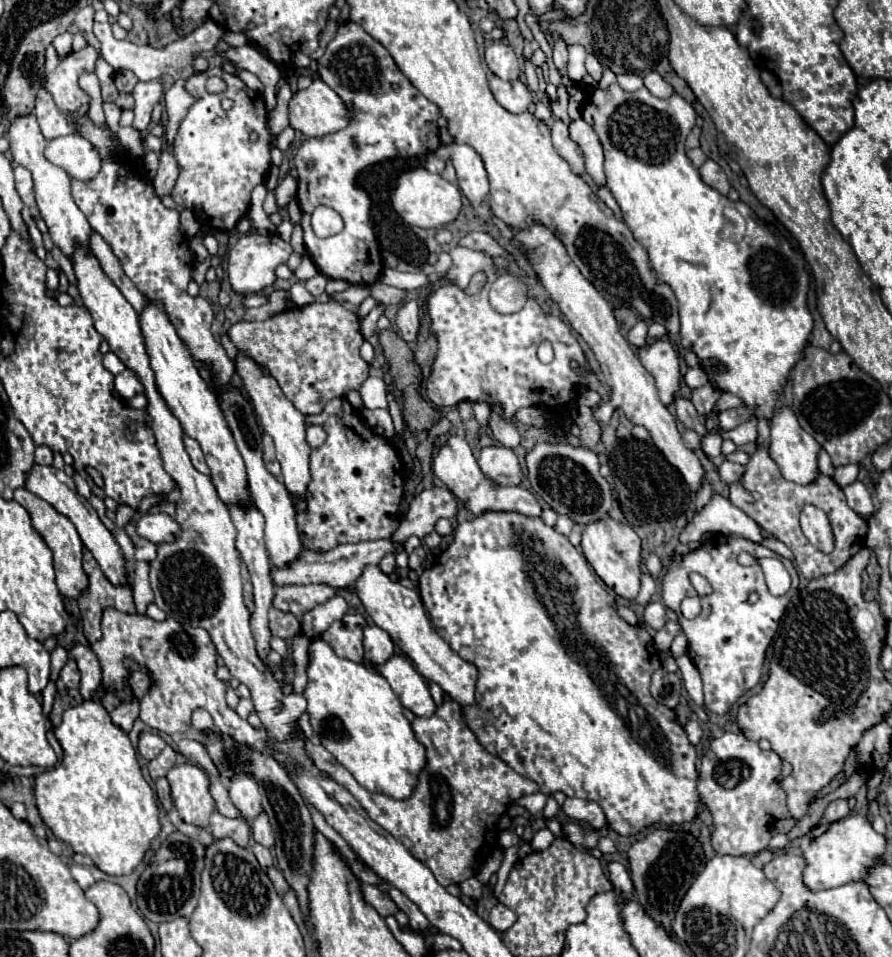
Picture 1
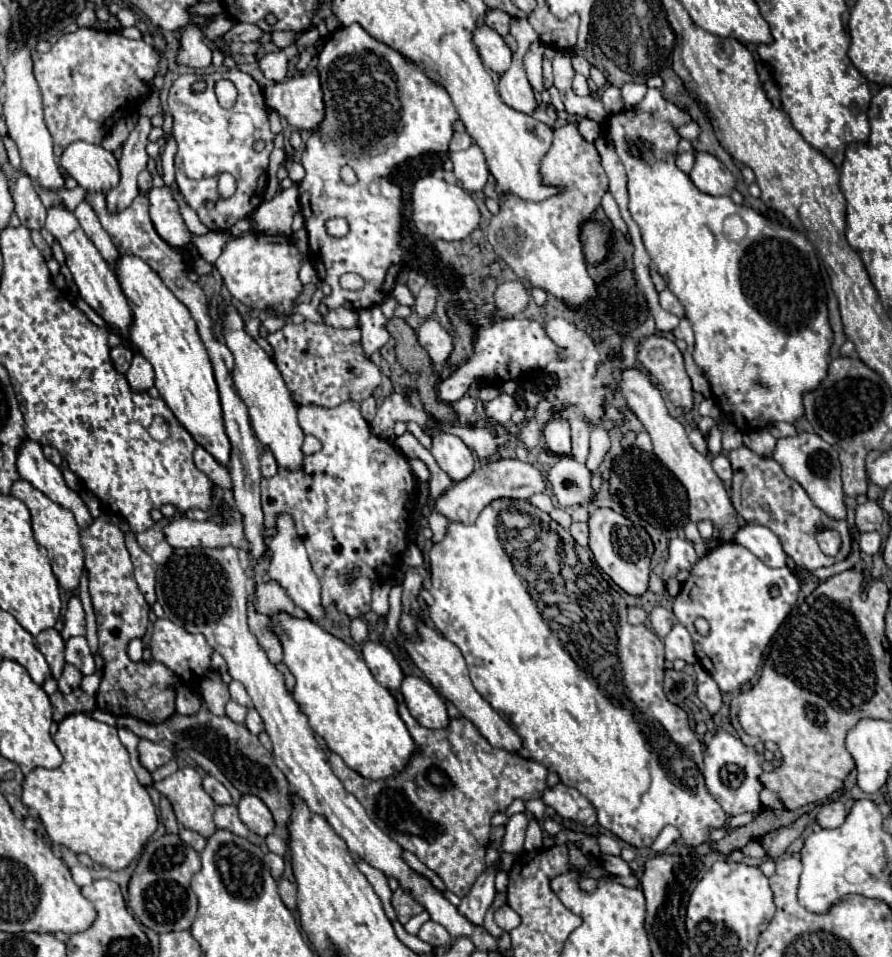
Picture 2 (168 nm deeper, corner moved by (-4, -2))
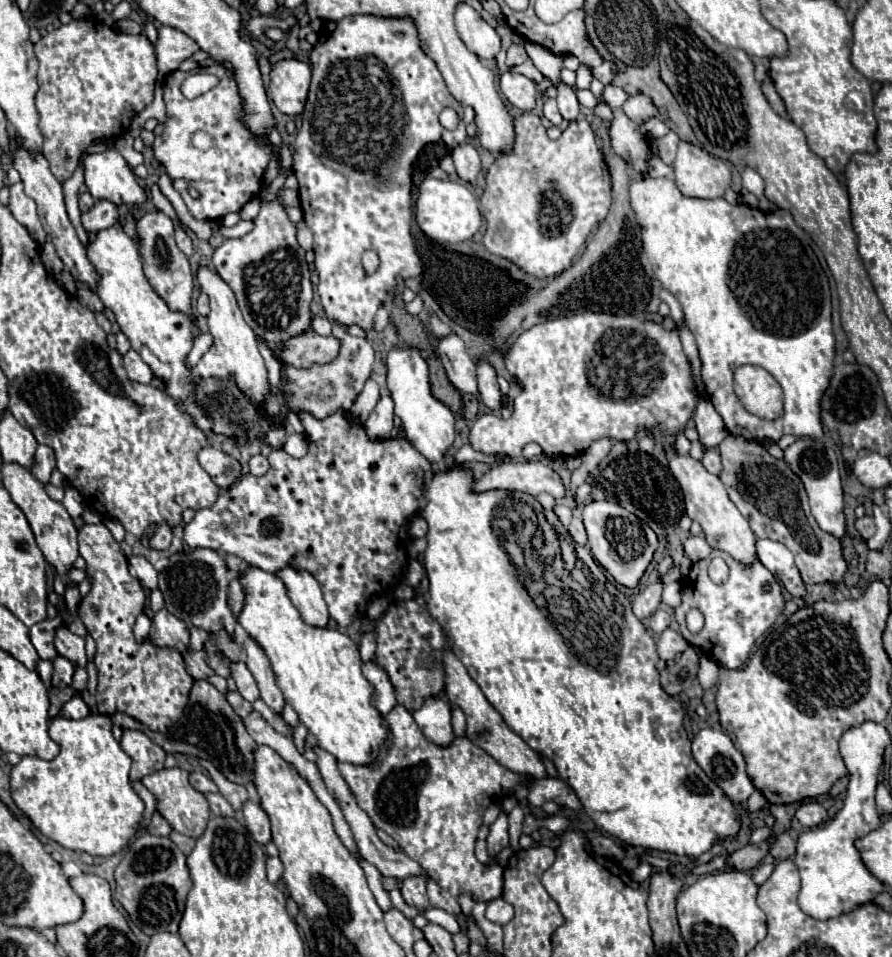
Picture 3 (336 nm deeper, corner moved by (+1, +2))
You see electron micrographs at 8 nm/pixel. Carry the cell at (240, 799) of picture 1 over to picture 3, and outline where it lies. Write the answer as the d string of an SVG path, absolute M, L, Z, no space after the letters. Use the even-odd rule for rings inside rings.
M248 800L244 802L244 808L242 808L242 816L244 816L244 824L250 832L250 836L258 842L258 844L266 844L270 842L270 820L268 820L268 814L262 810L260 804Z

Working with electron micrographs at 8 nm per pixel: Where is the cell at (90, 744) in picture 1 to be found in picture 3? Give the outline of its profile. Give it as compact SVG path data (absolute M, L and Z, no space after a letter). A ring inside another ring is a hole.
M90 714L90 716L82 718L82 720L68 720L68 718L58 716L58 718L54 718L54 720L50 722L50 738L60 746L60 754L58 754L54 760L46 762L46 760L34 758L34 756L24 756L24 758L20 760L20 764L16 764L16 766L12 768L12 774L10 774L10 790L12 790L12 798L14 798L16 806L32 820L32 824L34 824L46 838L58 842L60 846L64 846L64 848L68 848L68 850L88 852L90 856L114 856L114 854L122 852L122 850L130 844L130 840L136 836L138 824L140 824L140 820L142 820L142 816L144 816L144 802L142 802L142 798L136 794L136 790L134 790L132 784L130 784L130 776L128 776L128 772L130 772L130 758L128 758L128 754L120 748L120 744L118 744L118 742L114 740L114 736L112 736L112 722L110 722L110 716L104 716L104 714Z

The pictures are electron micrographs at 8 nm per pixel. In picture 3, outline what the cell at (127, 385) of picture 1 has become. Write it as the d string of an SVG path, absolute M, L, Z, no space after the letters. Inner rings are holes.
M128 350L122 358L124 358L124 368L126 368L130 380L140 382L140 384L150 384L152 370L150 370L150 366L146 366L146 362L142 362L138 352Z

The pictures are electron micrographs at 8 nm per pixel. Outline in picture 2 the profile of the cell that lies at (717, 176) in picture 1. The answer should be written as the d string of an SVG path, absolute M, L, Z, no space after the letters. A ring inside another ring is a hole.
M695 152L695 164L689 178L701 192L711 196L731 196L735 190L733 174L723 166L723 162L707 152Z

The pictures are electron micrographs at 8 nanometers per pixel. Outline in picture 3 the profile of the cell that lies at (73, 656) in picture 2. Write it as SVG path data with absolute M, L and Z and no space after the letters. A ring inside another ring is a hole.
M60 626L54 638L54 646L60 656L74 662L74 666L84 668L86 666L86 650L84 650L84 638L70 632L66 626Z

